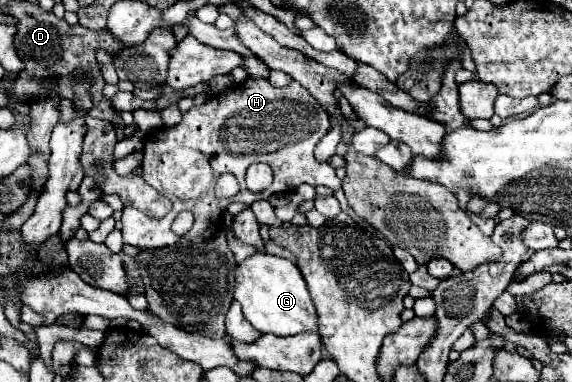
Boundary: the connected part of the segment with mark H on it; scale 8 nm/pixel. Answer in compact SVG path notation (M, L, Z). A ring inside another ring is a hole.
M247 78L243 84L231 88L231 92L221 94L217 98L211 98L209 102L201 104L199 108L191 108L187 114L183 114L183 120L179 126L173 128L161 128L159 132L155 132L153 136L147 138L145 148L143 148L143 180L147 184L151 184L155 190L159 190L163 196L167 196L173 202L171 212L161 218L161 220L149 220L149 216L145 216L143 212L125 206L123 208L123 242L143 248L143 250L153 250L153 248L165 248L165 246L174 245L179 236L171 232L171 222L175 220L175 216L181 210L191 210L195 214L195 224L193 228L185 234L188 241L199 243L207 238L207 230L209 230L209 238L215 234L215 216L219 216L227 204L231 200L221 200L215 196L215 182L223 172L231 172L235 174L235 178L241 184L241 192L233 196L233 202L241 202L251 206L257 200L269 200L273 194L277 192L287 192L295 190L297 186L311 184L311 186L327 186L331 190L341 188L341 180L335 176L335 170L327 164L327 162L319 162L313 156L313 148L315 144L331 130L331 118L329 114L321 108L321 104L315 102L315 98L297 82L291 82L285 88L275 88L271 86L267 80L261 78ZM255 162L265 162L269 166L273 166L273 176L275 176L275 168L277 168L277 176L273 180L273 184L259 192L253 194L247 190L245 186L245 170L255 164Z

